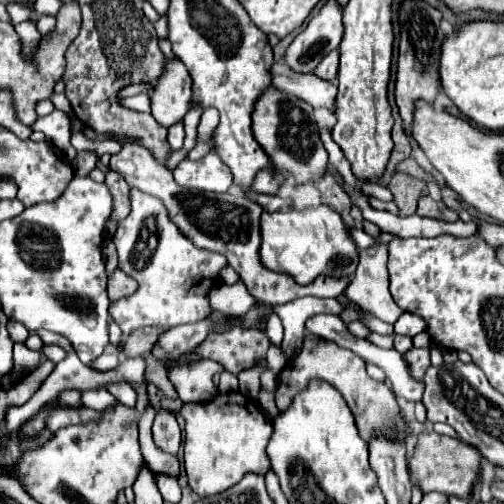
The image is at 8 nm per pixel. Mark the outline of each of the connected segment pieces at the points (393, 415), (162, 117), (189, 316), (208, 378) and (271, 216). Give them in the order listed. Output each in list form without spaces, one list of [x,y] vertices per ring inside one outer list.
[[[308,333],[304,337],[304,345],[302,349],[286,363],[284,371],[280,371],[278,375],[278,389],[276,389],[276,407],[278,411],[284,411],[290,407],[292,399],[304,391],[304,387],[312,381],[312,379],[322,379],[326,383],[330,383],[332,387],[336,387],[340,391],[340,395],[346,399],[354,419],[356,419],[356,427],[360,431],[360,437],[370,443],[372,435],[376,435],[376,431],[384,431],[384,435],[388,435],[392,439],[392,435],[396,435],[396,439],[406,439],[408,433],[402,429],[402,415],[400,415],[400,407],[398,401],[392,393],[390,387],[386,387],[380,381],[374,381],[372,377],[368,377],[366,373],[366,363],[354,355],[348,349],[338,347],[336,343],[328,343],[312,333]]]
[[[176,57],[166,59],[164,71],[152,91],[152,115],[160,125],[170,127],[172,123],[182,121],[190,109],[190,87],[192,79],[184,63]]]
[[[136,187],[130,189],[130,215],[118,223],[116,235],[114,235],[114,245],[118,249],[118,267],[128,273],[132,279],[138,281],[136,293],[116,299],[110,303],[110,317],[116,321],[116,325],[122,329],[122,335],[128,337],[136,329],[144,327],[176,327],[184,323],[196,323],[206,319],[210,313],[210,303],[208,303],[208,293],[210,289],[218,283],[220,271],[228,265],[224,255],[216,251],[204,251],[196,247],[168,217],[168,211],[160,203],[160,199],[144,195],[142,191],[136,191]]]
[[[196,359],[196,363],[188,363],[188,367],[172,367],[168,379],[184,403],[206,403],[212,399],[212,375],[220,371],[220,363],[212,359]]]
[[[328,205],[308,207],[308,209],[288,209],[262,213],[262,247],[260,247],[262,263],[278,273],[286,273],[294,277],[300,285],[312,283],[318,275],[354,277],[358,265],[356,245],[352,243],[346,225],[340,215]]]

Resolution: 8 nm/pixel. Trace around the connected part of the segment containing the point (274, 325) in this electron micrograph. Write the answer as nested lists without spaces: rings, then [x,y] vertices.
[[[276,313],[270,315],[268,319],[268,325],[266,325],[266,335],[270,337],[272,343],[280,345],[282,343],[282,323],[280,323],[280,317]]]

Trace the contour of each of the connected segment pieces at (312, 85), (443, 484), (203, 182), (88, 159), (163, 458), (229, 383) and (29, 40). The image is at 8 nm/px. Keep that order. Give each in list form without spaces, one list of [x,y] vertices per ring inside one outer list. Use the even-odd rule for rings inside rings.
[[[272,65],[272,85],[300,97],[312,107],[324,107],[334,113],[336,83],[316,77],[314,73],[296,73],[288,65]]]
[[[428,433],[418,435],[418,443],[414,449],[414,455],[408,463],[410,471],[416,475],[416,485],[428,493],[428,491],[440,491],[446,495],[456,495],[460,499],[468,499],[472,495],[472,489],[476,483],[482,483],[482,455],[476,451],[476,447],[468,447],[466,443],[460,443],[458,439]]]
[[[208,153],[198,161],[184,159],[180,167],[174,169],[174,179],[186,189],[196,187],[198,191],[214,193],[226,193],[232,185],[232,173],[216,153]]]
[[[80,151],[72,163],[74,173],[76,175],[88,175],[92,171],[92,167],[96,167],[98,163],[98,153],[96,151]]]
[[[148,401],[144,413],[138,419],[138,429],[140,429],[140,447],[142,447],[142,455],[144,461],[148,463],[148,467],[152,471],[162,471],[168,475],[178,477],[178,459],[174,455],[168,455],[164,451],[160,451],[154,441],[152,441],[152,419],[156,417],[156,409],[152,407],[152,403]]]
[[[224,371],[224,373],[220,375],[220,385],[218,385],[218,389],[220,389],[220,393],[238,391],[238,379],[236,379],[236,375]]]
[[[24,21],[24,23],[18,23],[16,25],[16,33],[22,37],[26,49],[32,49],[36,45],[36,41],[40,39],[40,33],[36,29],[36,25],[32,21]]]

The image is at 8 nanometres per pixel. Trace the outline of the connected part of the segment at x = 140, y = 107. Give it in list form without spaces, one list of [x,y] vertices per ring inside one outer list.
[[[134,95],[128,99],[122,99],[122,105],[134,111],[150,111],[150,95]]]

